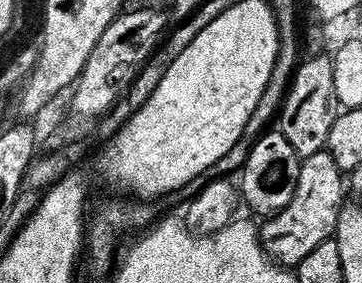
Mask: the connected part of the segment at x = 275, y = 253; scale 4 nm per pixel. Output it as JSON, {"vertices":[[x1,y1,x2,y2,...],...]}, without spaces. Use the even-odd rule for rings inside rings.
{"vertices":[[326,149,317,151,313,155,302,158,299,166,299,178,297,179,297,191,293,191,293,199,289,199,289,207,285,207,274,217,266,218,258,226,259,242,263,245,263,252,271,258,272,261,284,267,298,267,301,259,317,247,317,243,328,240,334,234,335,225,339,222,339,212,343,210,345,198,343,198,343,185,345,189,344,170,333,163,333,155,329,155]]}

